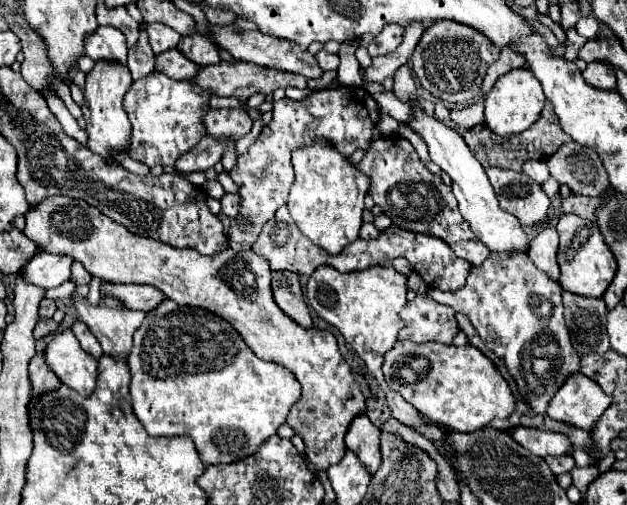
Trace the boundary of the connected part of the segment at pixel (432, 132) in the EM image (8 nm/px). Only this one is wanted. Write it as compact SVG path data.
M411 105L413 109L413 121L407 123L413 131L417 131L419 135L423 135L427 147L429 147L429 159L439 165L445 173L451 175L453 179L453 195L459 201L459 213L463 215L463 219L469 223L471 231L475 233L475 237L491 251L491 253L525 253L529 249L529 237L523 231L521 223L517 221L515 215L503 211L497 203L495 191L485 175L485 169L481 167L481 163L471 155L469 147L465 145L465 141L461 139L459 133L455 133L453 129L449 129L447 125L443 125L441 121L437 121L435 117L423 113L419 109L419 105Z

